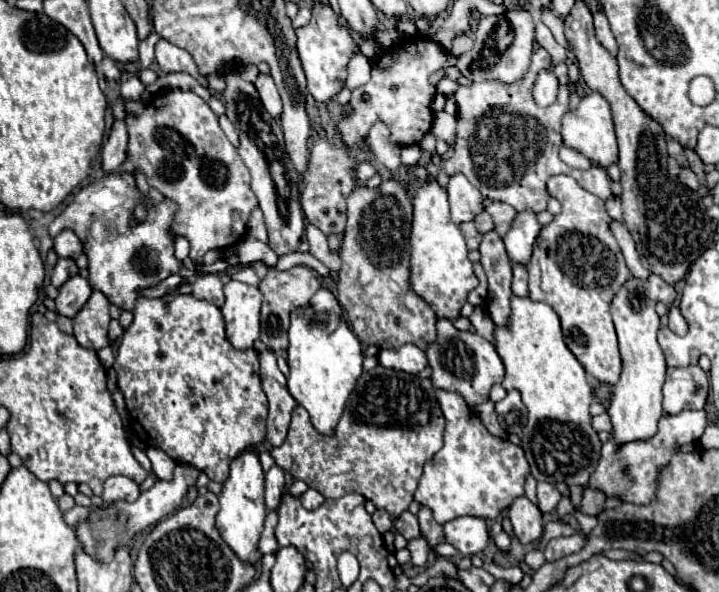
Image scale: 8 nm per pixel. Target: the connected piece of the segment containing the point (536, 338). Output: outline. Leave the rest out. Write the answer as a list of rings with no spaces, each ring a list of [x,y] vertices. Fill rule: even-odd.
[[[512,297],[512,319],[508,327],[496,329],[496,351],[504,361],[506,377],[504,389],[518,389],[528,409],[528,423],[522,431],[522,447],[536,481],[568,483],[570,487],[588,483],[588,477],[596,469],[600,459],[602,441],[592,427],[590,403],[594,389],[586,379],[586,371],[574,353],[566,347],[560,319],[546,303],[532,301],[528,297]],[[556,447],[556,471],[546,471],[546,453]]]

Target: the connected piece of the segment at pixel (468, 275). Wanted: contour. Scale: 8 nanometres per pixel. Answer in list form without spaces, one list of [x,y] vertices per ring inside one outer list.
[[[424,183],[414,195],[414,221],[410,235],[410,283],[412,289],[434,309],[442,319],[458,319],[462,305],[468,301],[468,293],[476,289],[478,279],[468,259],[468,247],[464,235],[456,223],[450,221],[446,191],[436,183]]]

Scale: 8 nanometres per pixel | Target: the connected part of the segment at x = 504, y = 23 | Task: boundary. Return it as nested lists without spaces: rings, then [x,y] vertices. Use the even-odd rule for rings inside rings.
[[[508,11],[506,15],[496,17],[480,17],[474,31],[474,47],[468,53],[456,55],[456,67],[470,81],[500,81],[500,83],[516,83],[520,81],[528,67],[534,51],[534,21],[528,11]]]

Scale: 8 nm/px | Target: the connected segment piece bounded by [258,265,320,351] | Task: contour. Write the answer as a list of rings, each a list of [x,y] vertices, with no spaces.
[[[304,265],[292,267],[288,271],[274,271],[270,269],[268,275],[260,281],[260,291],[264,295],[264,307],[262,307],[262,331],[260,331],[260,345],[264,345],[270,351],[286,351],[288,349],[288,325],[290,325],[290,313],[296,307],[308,305],[312,295],[320,289],[318,275]]]

